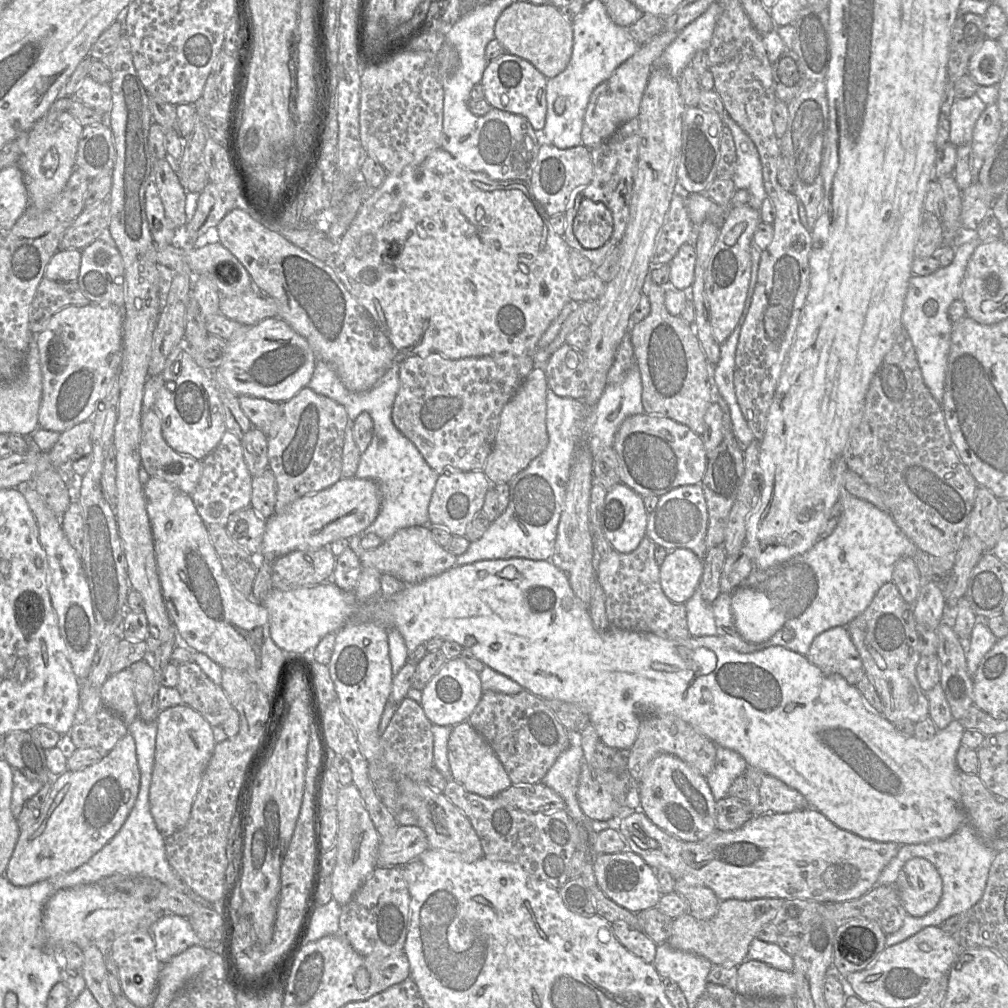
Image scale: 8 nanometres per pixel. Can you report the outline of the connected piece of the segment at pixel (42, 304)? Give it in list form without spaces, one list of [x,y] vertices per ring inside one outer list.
[[[43,277],[29,309],[29,328],[32,334],[37,335],[57,311],[67,306],[86,306],[89,303],[77,281],[63,282]]]

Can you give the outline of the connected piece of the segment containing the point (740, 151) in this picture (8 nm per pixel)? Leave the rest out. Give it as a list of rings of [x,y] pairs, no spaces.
[[[727,111],[719,114],[723,124],[732,133],[736,148],[736,168],[733,181],[736,189],[749,192],[748,205],[760,211],[762,203],[768,197],[763,183],[762,165],[758,150],[749,136],[729,116]]]

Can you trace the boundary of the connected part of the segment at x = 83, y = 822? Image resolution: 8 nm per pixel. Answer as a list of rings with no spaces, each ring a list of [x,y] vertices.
[[[128,733],[98,763],[53,777],[46,801],[35,819],[19,831],[5,876],[17,887],[76,870],[87,863],[121,829],[132,810],[140,785],[133,736]]]

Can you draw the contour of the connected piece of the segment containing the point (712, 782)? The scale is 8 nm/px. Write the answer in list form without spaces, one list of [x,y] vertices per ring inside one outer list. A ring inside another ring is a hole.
[[[717,746],[715,766],[706,777],[716,802],[729,796],[734,780],[743,775],[747,767],[746,760],[739,753]]]

